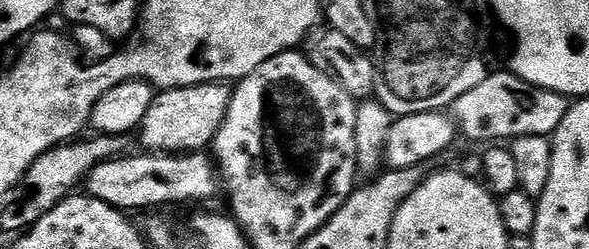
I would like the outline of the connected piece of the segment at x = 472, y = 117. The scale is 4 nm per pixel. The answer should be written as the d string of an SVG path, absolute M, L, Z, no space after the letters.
M491 72L485 80L481 80L481 84L477 84L477 88L469 88L465 96L451 103L449 114L462 137L464 134L471 142L491 144L496 140L554 135L561 120L565 120L568 105L569 100L563 94L537 88L510 72Z

